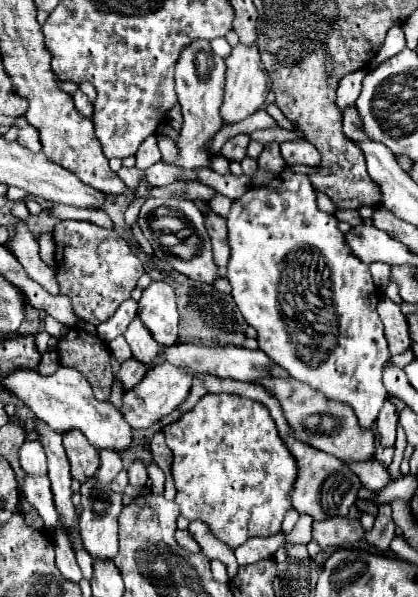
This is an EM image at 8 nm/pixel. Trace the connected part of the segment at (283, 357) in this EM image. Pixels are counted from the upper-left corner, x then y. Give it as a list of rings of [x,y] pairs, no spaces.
[[[283,170],[269,186],[249,188],[241,198],[233,200],[231,212],[227,216],[227,228],[229,228],[229,248],[231,248],[231,258],[227,264],[227,278],[233,286],[231,294],[233,294],[233,300],[239,308],[239,312],[243,314],[243,318],[257,330],[259,348],[265,354],[269,354],[279,366],[283,366],[295,380],[301,380],[301,382],[309,384],[311,388],[317,388],[319,392],[323,392],[331,400],[339,400],[339,402],[349,404],[355,410],[361,426],[371,428],[373,420],[377,418],[377,412],[383,406],[383,400],[387,398],[387,390],[381,382],[381,372],[383,372],[383,364],[391,358],[389,348],[387,348],[387,340],[385,340],[385,332],[383,332],[383,322],[375,310],[379,304],[379,288],[373,284],[369,266],[363,260],[355,258],[355,254],[347,246],[347,238],[339,230],[337,216],[329,214],[329,212],[321,212],[317,208],[317,196],[315,196],[315,190],[311,186],[309,176],[295,174],[291,170]]]

